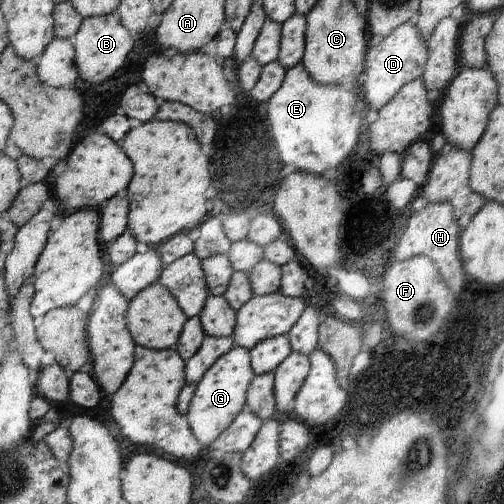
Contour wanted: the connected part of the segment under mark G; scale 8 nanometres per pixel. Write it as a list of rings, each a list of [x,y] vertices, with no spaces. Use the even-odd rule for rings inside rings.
[[[240,346],[219,358],[205,374],[203,380],[196,385],[197,392],[188,413],[191,429],[201,444],[211,446],[234,424],[239,414],[247,408],[248,393],[255,378],[250,351]]]

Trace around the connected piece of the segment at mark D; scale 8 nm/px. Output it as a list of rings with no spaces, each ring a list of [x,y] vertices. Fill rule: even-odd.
[[[415,21],[398,27],[391,36],[383,39],[367,54],[366,71],[364,72],[367,80],[363,84],[365,87],[364,101],[367,106],[378,112],[381,111],[381,108],[390,104],[391,100],[394,100],[407,84],[424,77],[429,60],[430,44]]]

